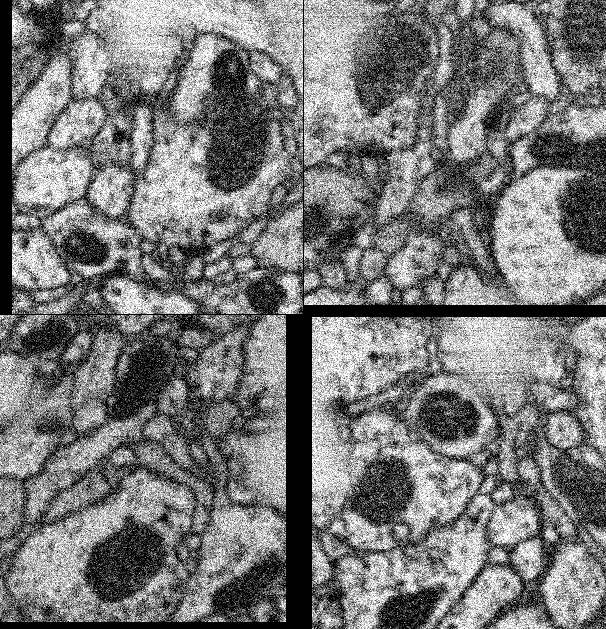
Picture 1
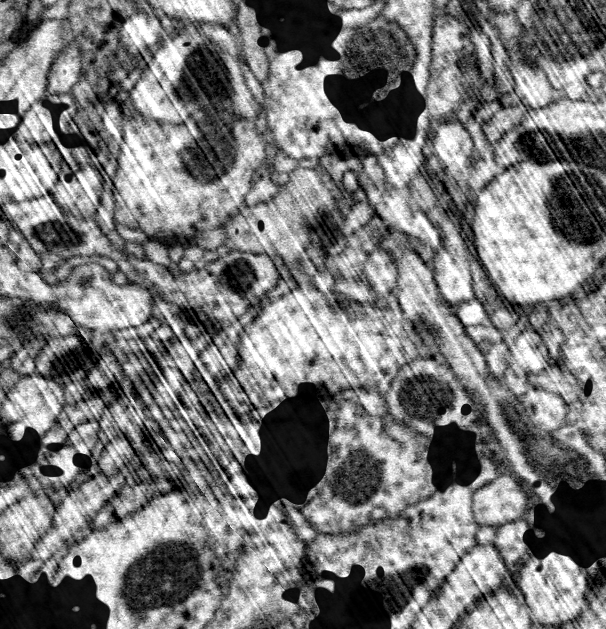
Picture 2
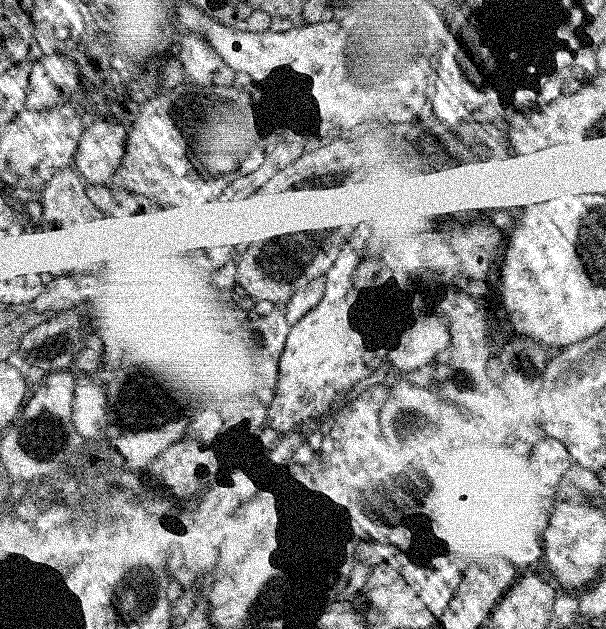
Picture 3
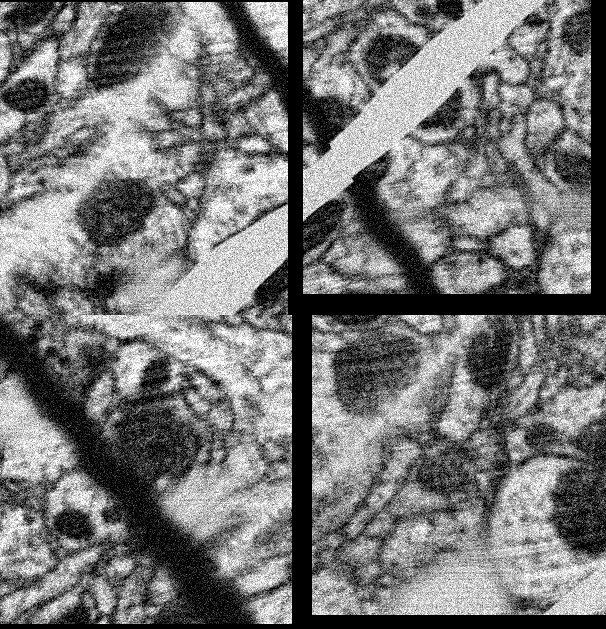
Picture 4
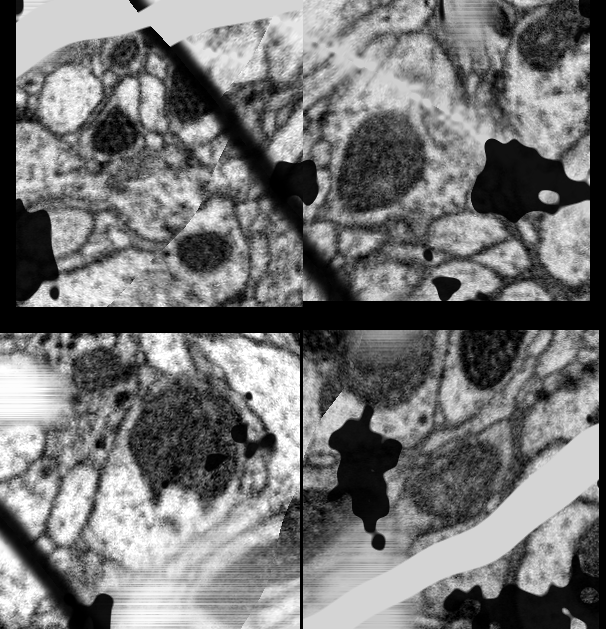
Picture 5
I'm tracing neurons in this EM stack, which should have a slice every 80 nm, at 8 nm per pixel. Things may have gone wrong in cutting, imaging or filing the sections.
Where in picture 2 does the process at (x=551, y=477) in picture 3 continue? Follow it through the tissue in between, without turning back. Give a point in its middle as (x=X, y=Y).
(x=549, y=412)

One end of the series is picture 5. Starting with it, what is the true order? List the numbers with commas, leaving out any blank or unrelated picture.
5, 3, 4, 1, 2

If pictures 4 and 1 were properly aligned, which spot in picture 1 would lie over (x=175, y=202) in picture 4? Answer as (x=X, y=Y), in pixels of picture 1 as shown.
(x=175, y=555)

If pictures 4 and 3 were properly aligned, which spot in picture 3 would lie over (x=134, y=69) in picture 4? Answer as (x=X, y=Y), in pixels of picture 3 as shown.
(x=158, y=424)

